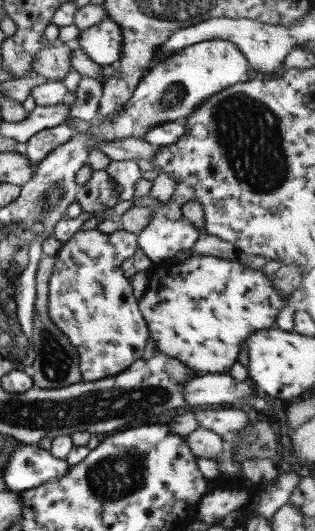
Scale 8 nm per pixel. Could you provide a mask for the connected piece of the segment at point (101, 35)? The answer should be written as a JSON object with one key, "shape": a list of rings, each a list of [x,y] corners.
{"shape":[[[104,18],[100,23],[79,30],[77,37],[79,47],[99,66],[111,65],[118,61],[121,50],[119,27],[111,19]]]}

